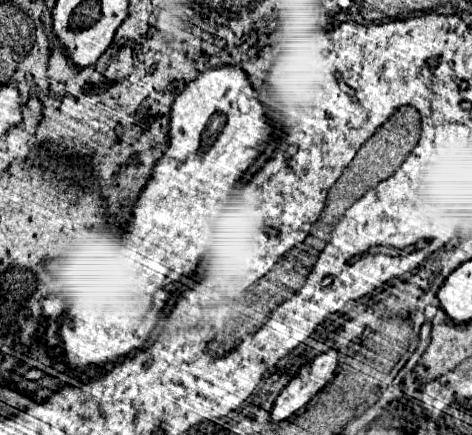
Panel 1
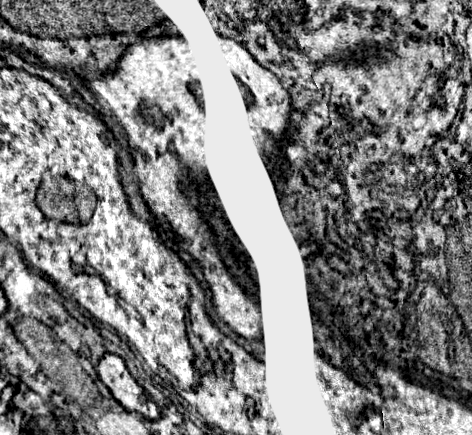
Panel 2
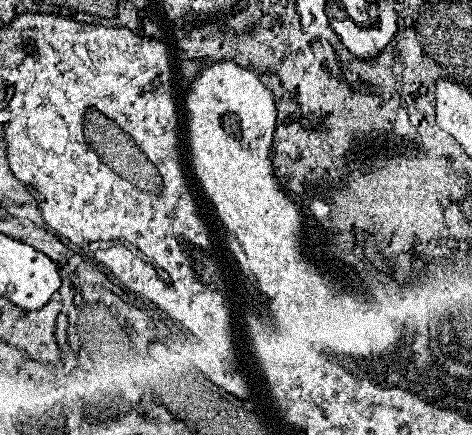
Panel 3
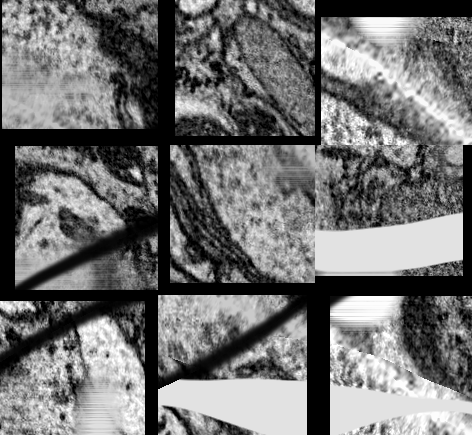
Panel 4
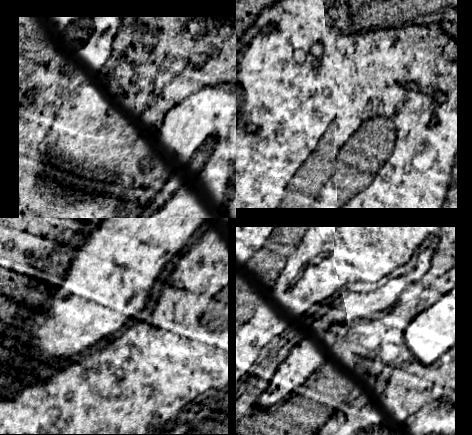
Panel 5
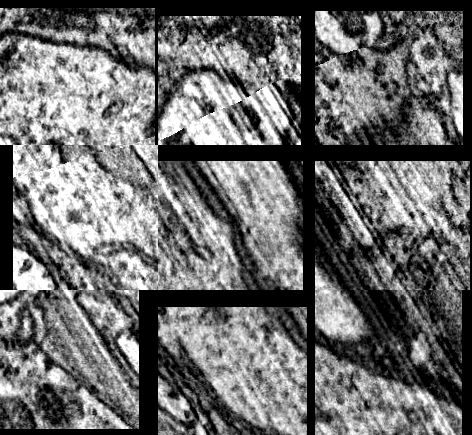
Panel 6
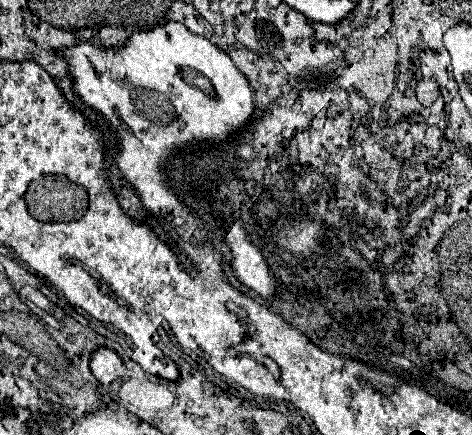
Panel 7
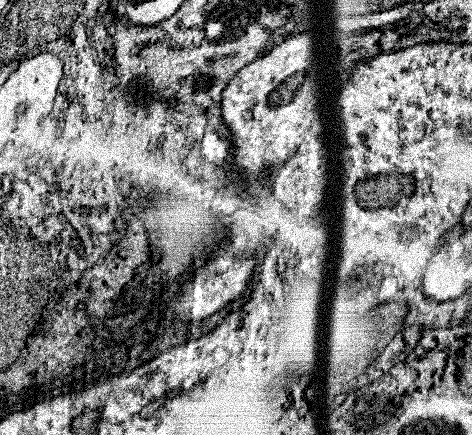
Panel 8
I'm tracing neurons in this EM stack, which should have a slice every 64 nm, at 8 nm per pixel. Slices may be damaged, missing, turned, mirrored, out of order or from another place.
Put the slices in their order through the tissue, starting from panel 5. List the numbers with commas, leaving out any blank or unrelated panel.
5, 1, 3, 6, 4, 8, 2, 7

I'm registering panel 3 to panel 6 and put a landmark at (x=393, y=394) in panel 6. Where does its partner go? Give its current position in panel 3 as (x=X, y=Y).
(x=384, y=403)

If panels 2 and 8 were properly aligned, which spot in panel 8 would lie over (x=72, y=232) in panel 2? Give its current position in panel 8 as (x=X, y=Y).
(x=381, y=222)

